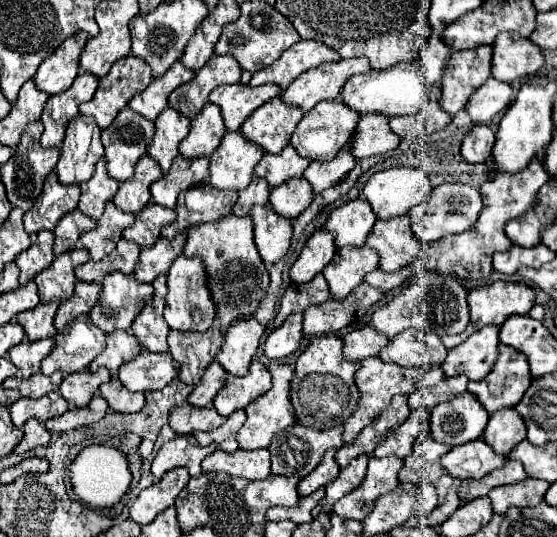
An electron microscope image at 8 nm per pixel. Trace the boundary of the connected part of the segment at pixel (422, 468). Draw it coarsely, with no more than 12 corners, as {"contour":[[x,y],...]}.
{"contour":[[419,437],[399,471],[401,483],[437,483],[451,445]]}

